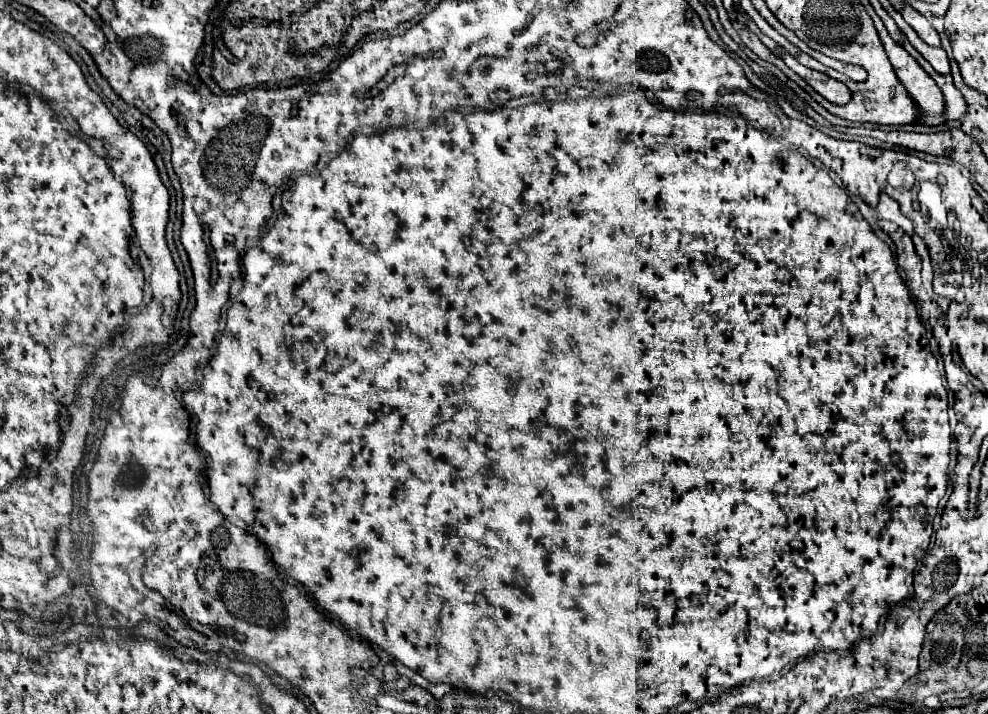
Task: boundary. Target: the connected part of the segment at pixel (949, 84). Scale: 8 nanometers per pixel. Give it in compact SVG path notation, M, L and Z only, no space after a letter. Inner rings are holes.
M940 78L940 90L944 94L944 122L954 122L966 116L966 102L952 78Z

